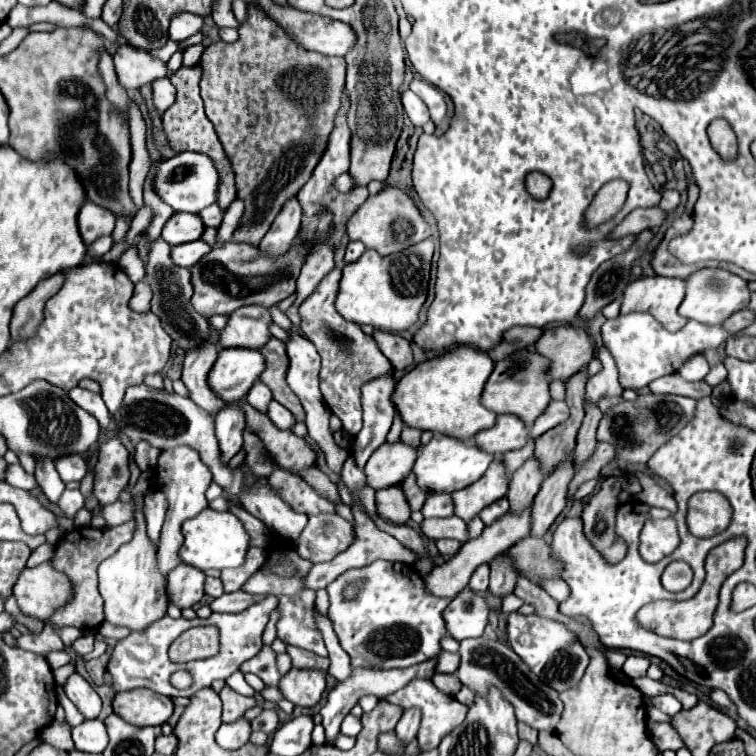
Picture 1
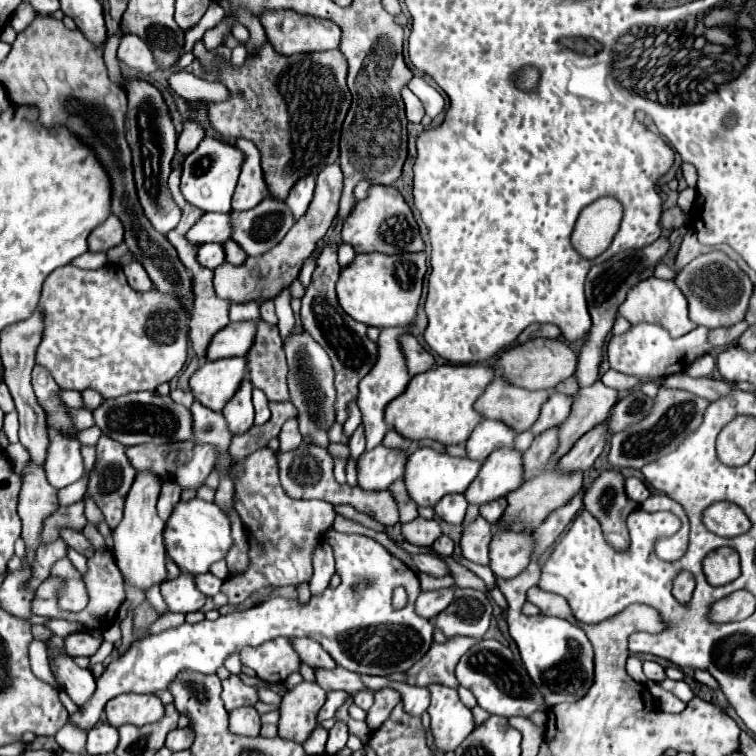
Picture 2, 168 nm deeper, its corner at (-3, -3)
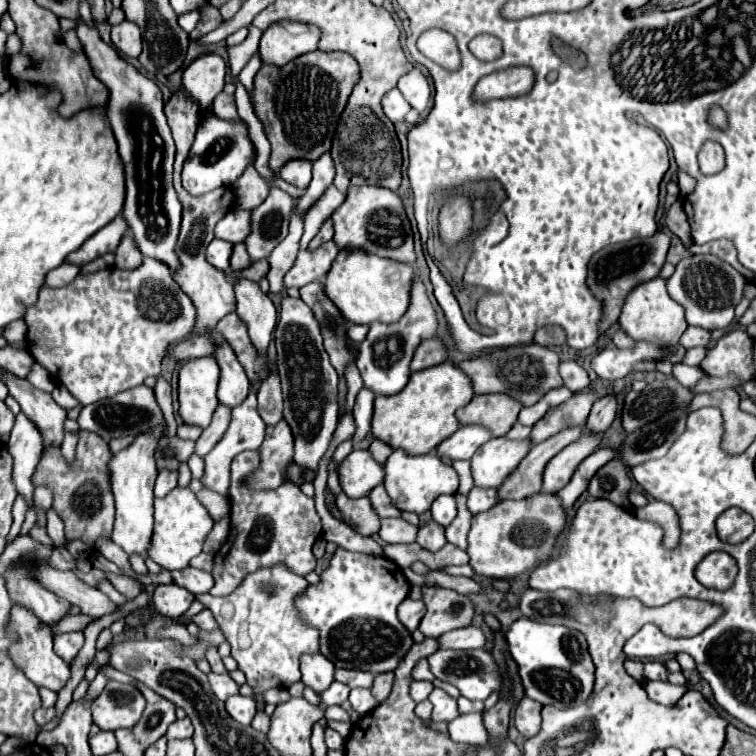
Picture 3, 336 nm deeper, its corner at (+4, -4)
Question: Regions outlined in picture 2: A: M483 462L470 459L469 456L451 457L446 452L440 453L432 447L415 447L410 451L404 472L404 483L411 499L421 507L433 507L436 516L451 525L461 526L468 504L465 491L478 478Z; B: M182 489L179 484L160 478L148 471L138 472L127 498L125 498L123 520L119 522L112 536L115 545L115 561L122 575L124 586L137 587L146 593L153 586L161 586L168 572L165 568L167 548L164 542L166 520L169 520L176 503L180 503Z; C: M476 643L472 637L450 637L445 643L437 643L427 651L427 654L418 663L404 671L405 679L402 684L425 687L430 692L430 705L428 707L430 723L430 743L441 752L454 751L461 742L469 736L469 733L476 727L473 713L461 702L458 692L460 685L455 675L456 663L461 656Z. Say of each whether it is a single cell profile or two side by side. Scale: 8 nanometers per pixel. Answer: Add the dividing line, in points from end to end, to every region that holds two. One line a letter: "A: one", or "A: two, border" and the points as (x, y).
A: two, border (463, 494), (449, 493), (432, 506)
B: two, border (161, 481), (155, 510), (164, 521)
C: two, border (427, 687), (431, 683), (439, 683), (456, 689)

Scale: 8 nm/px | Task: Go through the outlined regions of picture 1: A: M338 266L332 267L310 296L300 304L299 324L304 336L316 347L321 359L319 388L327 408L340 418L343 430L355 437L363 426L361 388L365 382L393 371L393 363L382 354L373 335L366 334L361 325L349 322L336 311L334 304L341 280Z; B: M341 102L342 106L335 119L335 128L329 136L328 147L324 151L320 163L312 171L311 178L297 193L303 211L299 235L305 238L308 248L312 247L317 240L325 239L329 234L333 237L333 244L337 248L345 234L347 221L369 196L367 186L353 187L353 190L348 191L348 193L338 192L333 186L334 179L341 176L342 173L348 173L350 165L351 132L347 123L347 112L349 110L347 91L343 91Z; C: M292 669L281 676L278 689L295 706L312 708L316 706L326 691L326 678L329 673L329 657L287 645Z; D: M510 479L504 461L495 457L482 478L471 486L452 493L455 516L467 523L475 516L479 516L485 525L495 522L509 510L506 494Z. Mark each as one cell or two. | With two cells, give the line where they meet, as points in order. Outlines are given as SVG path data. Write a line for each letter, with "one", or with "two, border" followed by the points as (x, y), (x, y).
A: one
B: one
C: two, border (293, 668), (317, 668), (327, 673)
D: two, border (505, 497), (492, 501), (479, 515)

